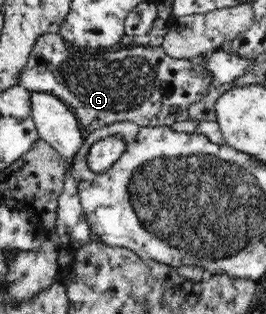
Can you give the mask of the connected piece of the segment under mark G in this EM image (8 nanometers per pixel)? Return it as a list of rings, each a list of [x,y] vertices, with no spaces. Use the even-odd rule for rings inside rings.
[[[41,33],[37,36],[36,43],[33,44],[30,55],[16,79],[18,85],[29,92],[45,91],[57,95],[74,112],[85,133],[123,122],[157,127],[171,126],[181,120],[191,120],[189,106],[197,103],[213,88],[211,71],[205,69],[200,60],[175,59],[163,50],[162,45],[150,46],[145,41],[136,42],[128,49],[111,52],[85,47],[83,62],[79,62],[79,58],[81,58],[81,54],[73,52],[71,46],[59,33]]]

